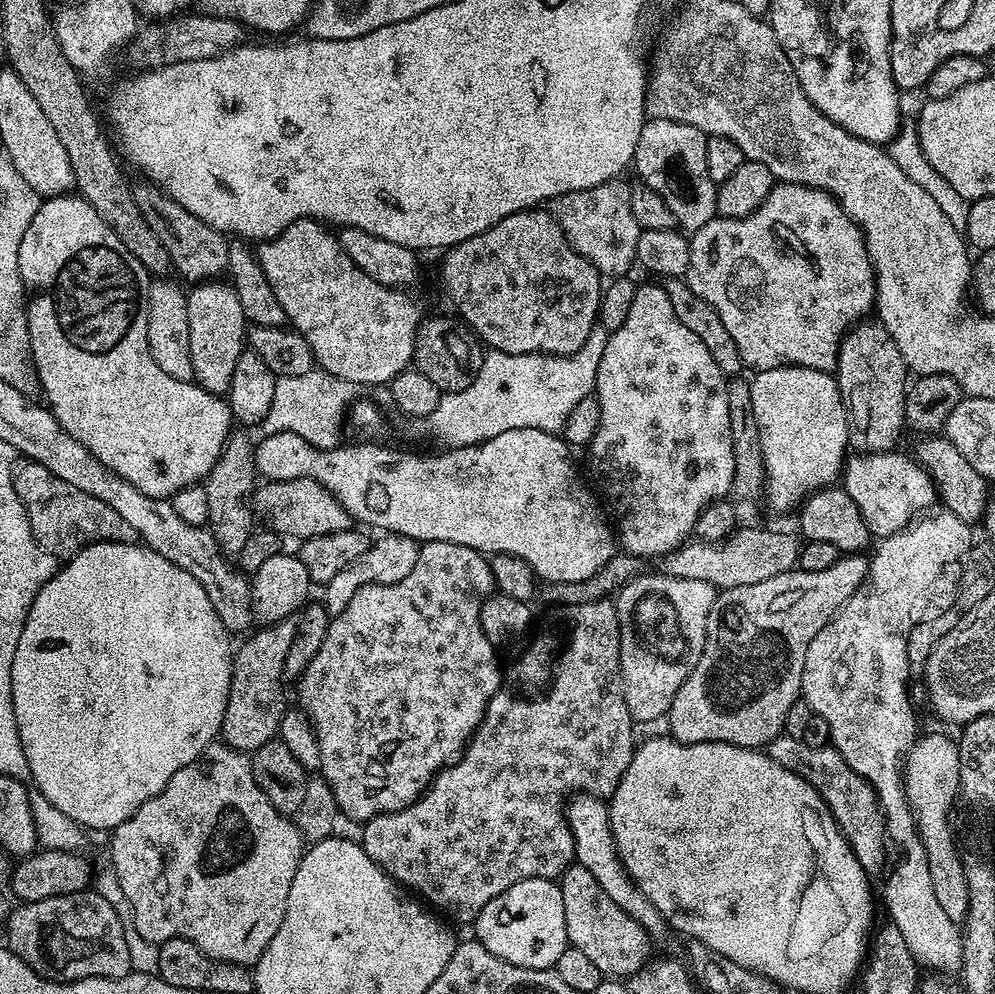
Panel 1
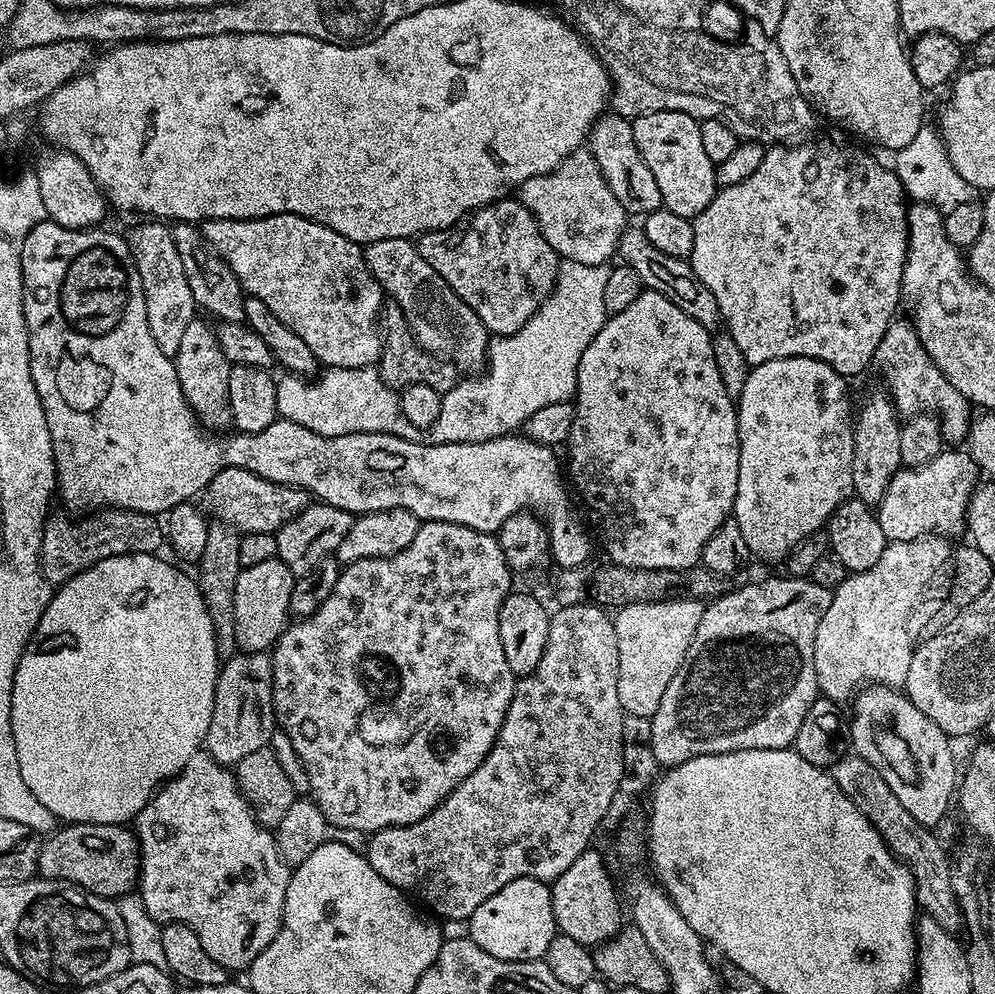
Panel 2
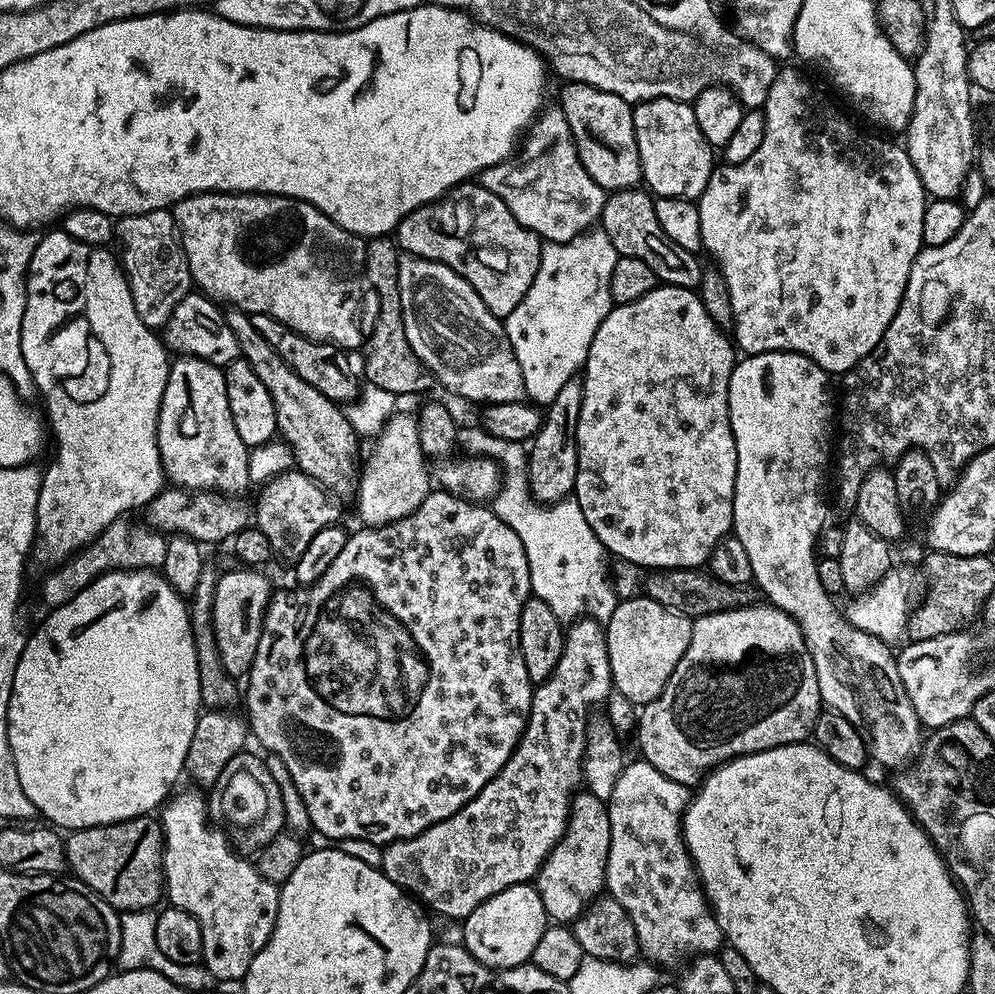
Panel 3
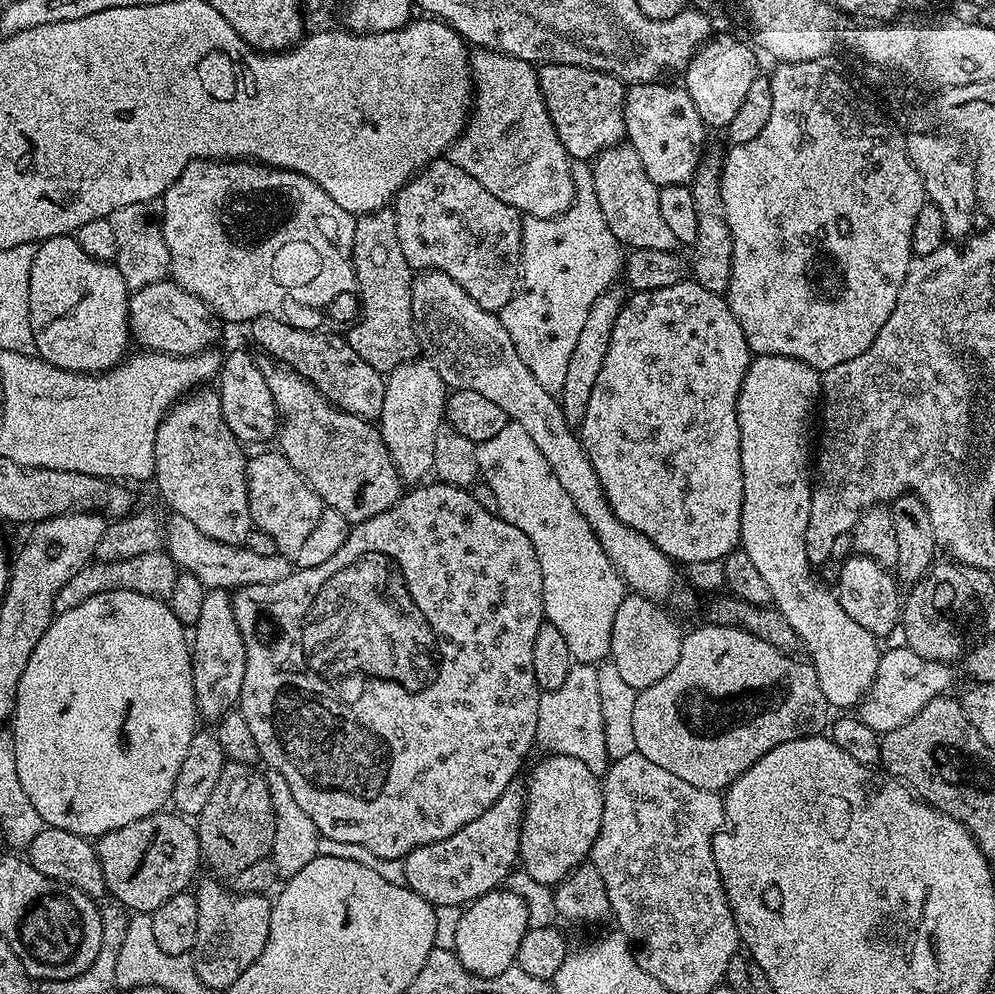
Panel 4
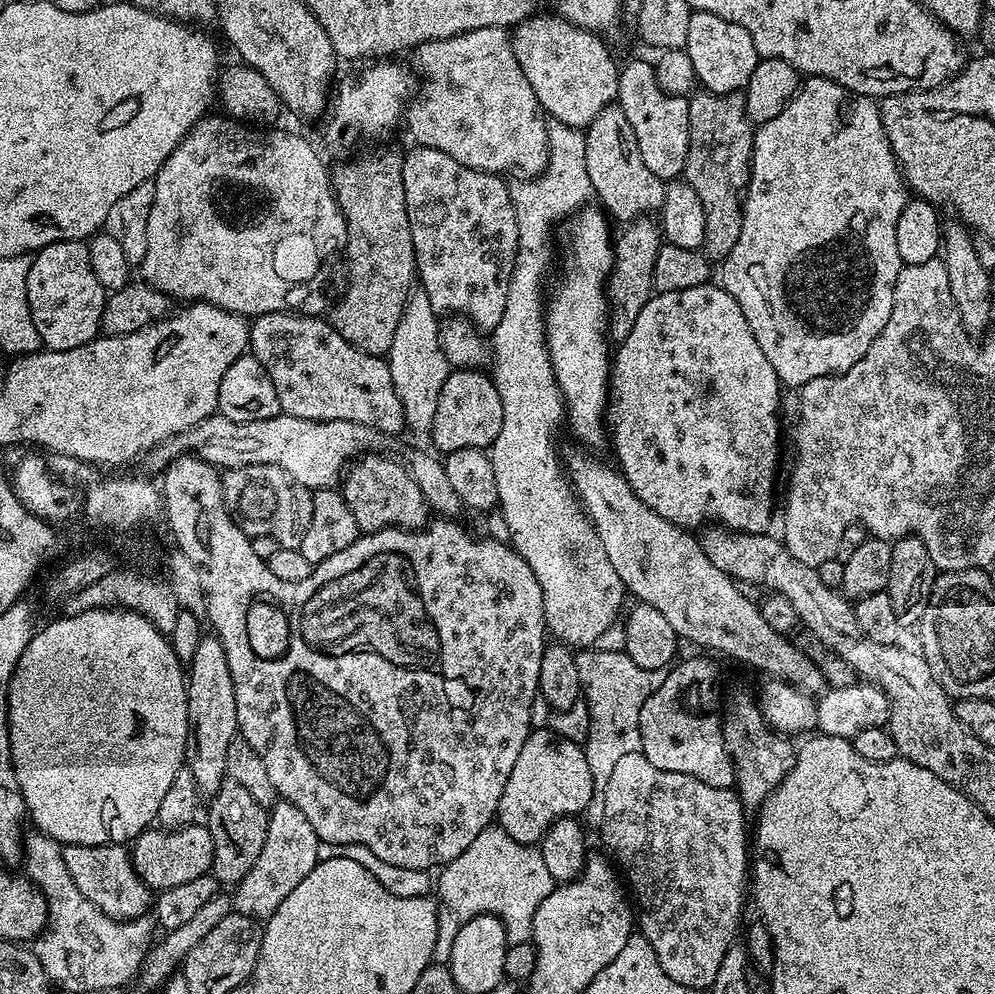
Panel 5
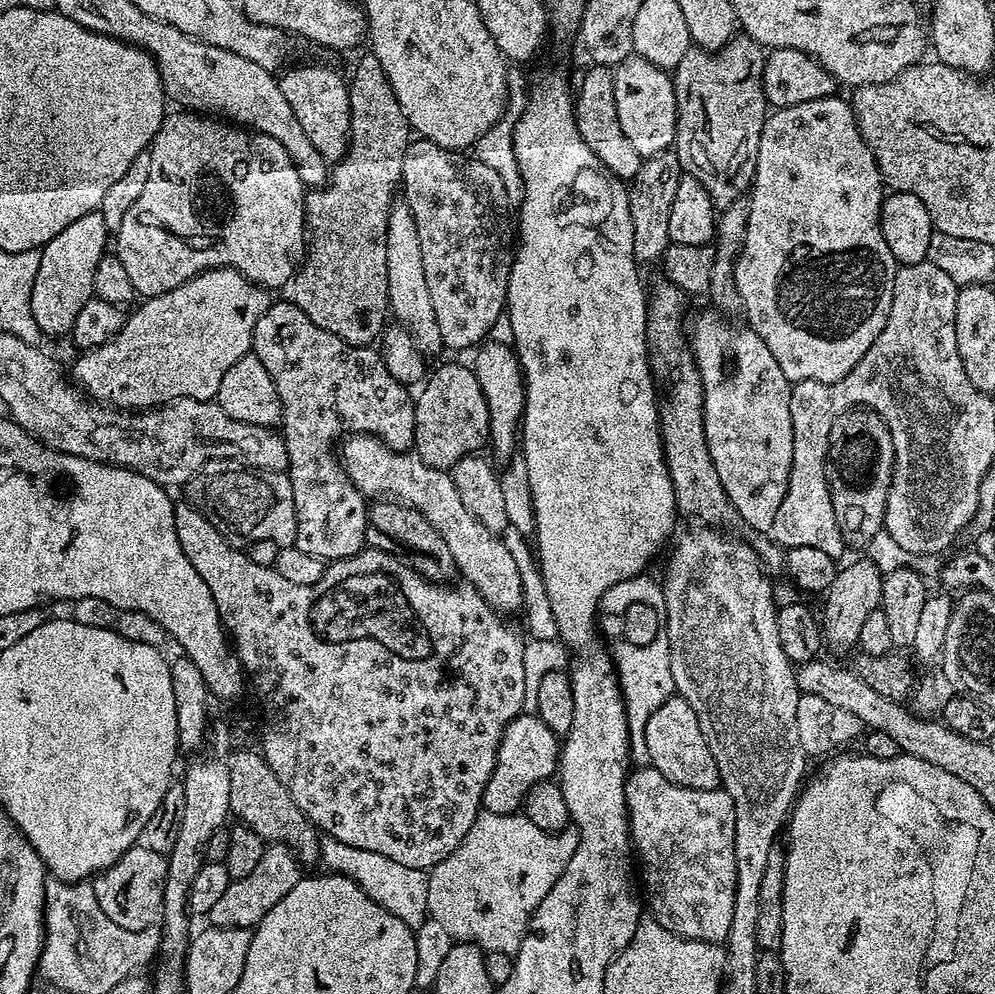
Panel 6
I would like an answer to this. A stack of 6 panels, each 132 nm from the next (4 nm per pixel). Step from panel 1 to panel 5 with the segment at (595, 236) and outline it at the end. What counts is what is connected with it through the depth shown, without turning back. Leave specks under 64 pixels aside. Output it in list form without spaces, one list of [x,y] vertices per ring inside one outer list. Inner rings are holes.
[[[483,28],[482,30],[470,30],[466,34],[458,34],[454,38],[445,40],[433,40],[426,44],[420,44],[411,53],[412,64],[415,75],[425,80],[425,84],[419,85],[418,94],[411,97],[406,108],[406,124],[408,120],[408,132],[413,136],[415,143],[422,148],[433,148],[442,150],[442,154],[450,154],[454,162],[462,162],[462,166],[470,166],[479,172],[491,172],[493,174],[505,174],[504,172],[520,172],[521,177],[535,178],[543,172],[548,164],[548,149],[550,147],[550,132],[544,129],[545,117],[542,115],[541,106],[534,96],[534,91],[530,90],[530,82],[522,74],[522,66],[514,58],[512,41],[509,33],[502,28]]]

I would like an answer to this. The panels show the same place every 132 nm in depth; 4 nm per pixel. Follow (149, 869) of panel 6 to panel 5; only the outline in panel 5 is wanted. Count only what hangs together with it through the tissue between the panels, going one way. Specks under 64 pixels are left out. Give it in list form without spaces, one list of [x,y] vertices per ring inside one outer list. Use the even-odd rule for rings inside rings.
[[[81,844],[63,845],[66,870],[70,870],[70,878],[74,884],[102,914],[115,920],[136,920],[145,915],[153,907],[154,892],[142,882],[142,878],[134,870],[131,851],[122,844],[99,844],[98,846],[82,846]]]

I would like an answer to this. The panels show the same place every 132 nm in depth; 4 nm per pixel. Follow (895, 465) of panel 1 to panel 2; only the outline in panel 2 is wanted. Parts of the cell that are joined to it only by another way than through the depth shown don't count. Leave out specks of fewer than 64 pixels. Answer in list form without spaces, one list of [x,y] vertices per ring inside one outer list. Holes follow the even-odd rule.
[[[941,450],[925,464],[901,466],[890,478],[890,486],[886,486],[886,494],[882,494],[875,509],[882,534],[886,534],[889,542],[913,540],[929,534],[953,538],[965,531],[968,503],[978,483],[978,465],[967,450],[948,451]]]

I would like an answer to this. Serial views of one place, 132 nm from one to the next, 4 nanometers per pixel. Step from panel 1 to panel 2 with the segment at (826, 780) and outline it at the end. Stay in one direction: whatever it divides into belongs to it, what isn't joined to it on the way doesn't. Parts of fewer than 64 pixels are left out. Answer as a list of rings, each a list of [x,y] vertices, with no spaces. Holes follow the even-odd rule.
[[[841,755],[830,771],[834,782],[838,782],[846,798],[850,798],[850,802],[854,802],[854,806],[858,806],[862,814],[866,814],[866,818],[876,827],[878,834],[887,842],[888,849],[896,855],[897,860],[911,868],[916,883],[917,905],[927,915],[932,916],[938,926],[942,926],[947,932],[959,933],[959,928],[962,928],[962,913],[952,885],[953,865],[950,863],[950,856],[948,860],[947,854],[944,853],[939,838],[935,836],[937,833],[920,824],[918,818],[913,818],[907,812],[906,806],[902,806],[902,802],[894,798],[894,790],[886,786],[886,778],[882,778],[882,774],[878,774],[878,770],[874,770],[874,766],[870,766],[870,762],[860,756]]]

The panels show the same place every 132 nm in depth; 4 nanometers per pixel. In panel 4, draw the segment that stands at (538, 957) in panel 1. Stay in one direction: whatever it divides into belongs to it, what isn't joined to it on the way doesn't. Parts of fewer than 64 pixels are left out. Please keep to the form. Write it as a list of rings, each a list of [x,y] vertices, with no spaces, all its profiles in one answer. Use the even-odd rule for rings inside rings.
[[[497,890],[479,896],[463,909],[454,939],[458,962],[482,978],[494,978],[513,967],[518,954],[518,942],[528,933],[530,905],[511,890]]]

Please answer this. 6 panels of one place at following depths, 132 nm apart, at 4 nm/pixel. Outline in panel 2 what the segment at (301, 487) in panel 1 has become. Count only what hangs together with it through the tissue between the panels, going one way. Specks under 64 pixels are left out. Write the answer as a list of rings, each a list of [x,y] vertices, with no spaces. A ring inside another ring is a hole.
[[[223,468],[209,482],[202,493],[202,508],[209,517],[215,518],[221,524],[228,524],[243,534],[245,532],[270,532],[275,534],[286,522],[294,519],[299,512],[304,511],[310,503],[309,493],[303,488],[291,488],[285,484],[275,484],[266,478],[258,478],[258,474],[250,474],[250,470],[241,468]]]

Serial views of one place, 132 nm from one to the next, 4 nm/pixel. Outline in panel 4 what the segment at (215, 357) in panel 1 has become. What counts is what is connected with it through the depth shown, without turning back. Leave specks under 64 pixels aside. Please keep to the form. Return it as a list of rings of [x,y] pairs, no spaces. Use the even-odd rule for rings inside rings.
[[[204,386],[187,393],[165,414],[156,435],[154,485],[160,491],[161,498],[169,504],[169,509],[182,514],[182,518],[190,518],[190,522],[194,522],[194,526],[198,526],[198,530],[206,534],[206,538],[214,538],[223,544],[244,546],[254,527],[248,501],[248,461],[241,441],[236,439],[230,426],[226,426],[219,391],[212,389],[211,392],[210,389],[211,387]]]

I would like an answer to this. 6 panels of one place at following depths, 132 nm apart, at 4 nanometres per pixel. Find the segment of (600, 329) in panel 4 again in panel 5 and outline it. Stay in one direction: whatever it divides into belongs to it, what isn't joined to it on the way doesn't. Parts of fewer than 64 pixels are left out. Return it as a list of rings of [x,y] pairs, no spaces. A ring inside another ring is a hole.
[[[641,218],[629,220],[614,240],[612,254],[612,271],[606,281],[606,299],[608,311],[606,313],[606,332],[613,341],[619,342],[630,334],[630,326],[634,326],[634,318],[646,306],[648,297],[653,295],[654,289],[654,261],[658,258],[658,250],[662,243],[662,229],[655,219]]]

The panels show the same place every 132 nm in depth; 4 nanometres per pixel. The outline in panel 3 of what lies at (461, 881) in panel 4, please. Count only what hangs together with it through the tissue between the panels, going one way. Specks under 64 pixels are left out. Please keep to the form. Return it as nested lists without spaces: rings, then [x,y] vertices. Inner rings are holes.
[[[581,618],[571,621],[554,670],[546,682],[533,687],[524,733],[520,735],[506,766],[502,766],[502,770],[498,770],[498,774],[494,774],[494,778],[490,778],[490,782],[486,782],[486,786],[482,786],[482,790],[478,790],[478,794],[470,798],[458,814],[450,814],[450,818],[422,830],[422,834],[414,838],[395,840],[384,848],[380,871],[425,909],[436,911],[440,916],[449,916],[456,922],[463,921],[474,909],[482,906],[486,898],[494,898],[494,894],[515,884],[529,883],[550,850],[554,850],[562,838],[568,828],[572,797],[582,784],[581,761],[590,725],[588,708],[595,704],[607,705],[614,691],[605,631],[605,625],[598,620]]]

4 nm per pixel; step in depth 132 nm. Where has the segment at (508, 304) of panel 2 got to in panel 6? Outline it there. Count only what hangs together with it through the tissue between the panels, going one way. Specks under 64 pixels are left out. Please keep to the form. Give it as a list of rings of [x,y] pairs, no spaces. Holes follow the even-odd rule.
[[[416,138],[409,143],[404,159],[402,194],[406,196],[406,203],[418,226],[426,287],[430,289],[430,303],[434,305],[434,318],[438,318],[444,348],[475,349],[489,339],[495,324],[501,323],[508,302],[508,283],[514,259],[514,220],[508,217],[510,201],[506,186],[502,186],[502,178],[498,178],[495,170],[486,166],[486,162],[477,160],[475,155]]]

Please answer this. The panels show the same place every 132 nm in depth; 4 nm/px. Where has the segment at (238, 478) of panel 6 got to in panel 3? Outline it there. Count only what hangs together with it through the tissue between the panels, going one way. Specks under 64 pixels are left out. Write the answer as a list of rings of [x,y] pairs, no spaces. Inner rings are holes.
[[[293,470],[278,474],[259,489],[260,497],[254,500],[254,524],[266,534],[273,553],[288,562],[294,562],[306,554],[306,546],[314,534],[328,524],[337,523],[336,508],[331,504],[329,493],[311,480],[306,473]]]

